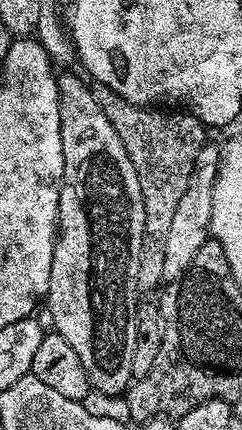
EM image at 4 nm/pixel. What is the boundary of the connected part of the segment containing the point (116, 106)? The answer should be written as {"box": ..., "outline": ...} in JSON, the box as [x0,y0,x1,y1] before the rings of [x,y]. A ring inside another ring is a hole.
{"box":[91,83,208,230],"outline":[[[92,83],[91,93],[93,98],[97,98],[97,106],[105,110],[105,118],[113,122],[113,130],[117,130],[121,142],[125,142],[129,162],[133,162],[137,182],[141,182],[149,226],[153,230],[170,229],[173,213],[177,211],[177,205],[189,186],[189,178],[195,172],[197,154],[208,143],[208,129],[186,110],[156,110],[151,106],[134,104],[104,84]]]}

